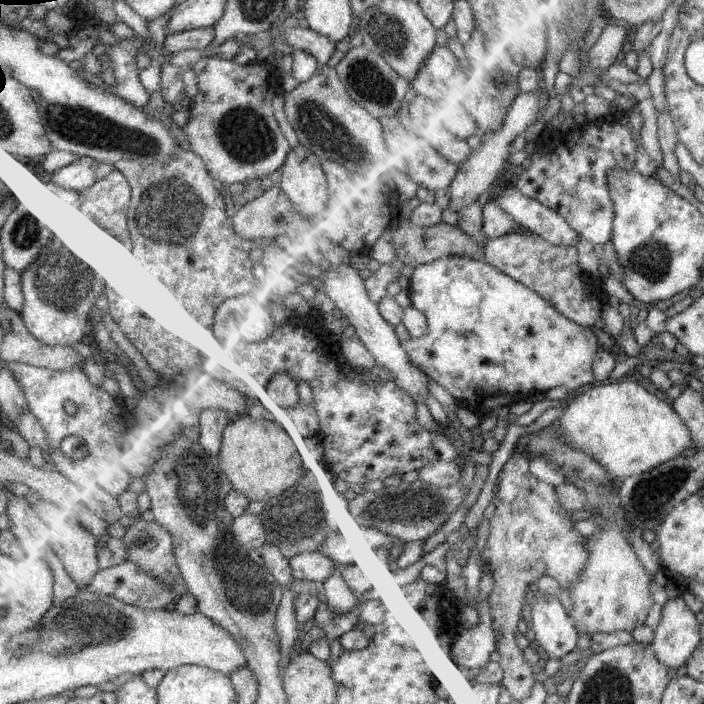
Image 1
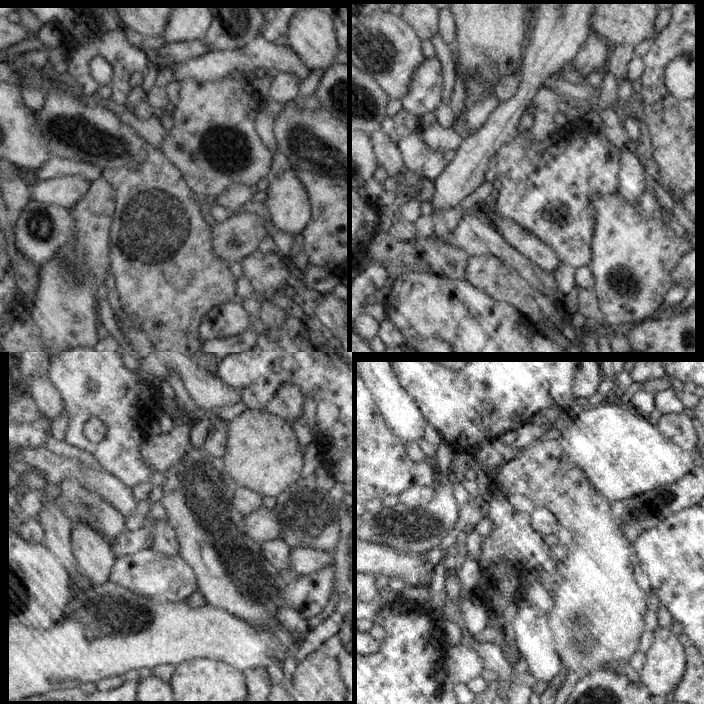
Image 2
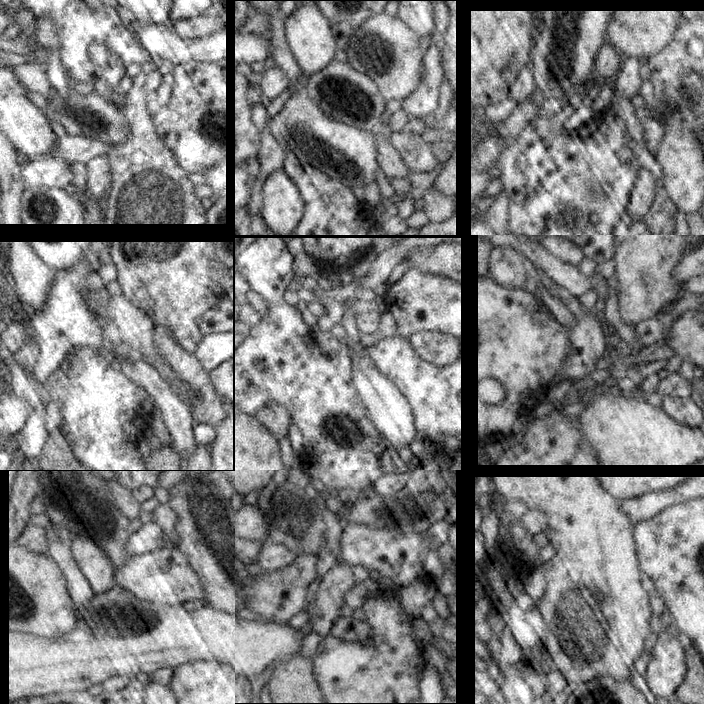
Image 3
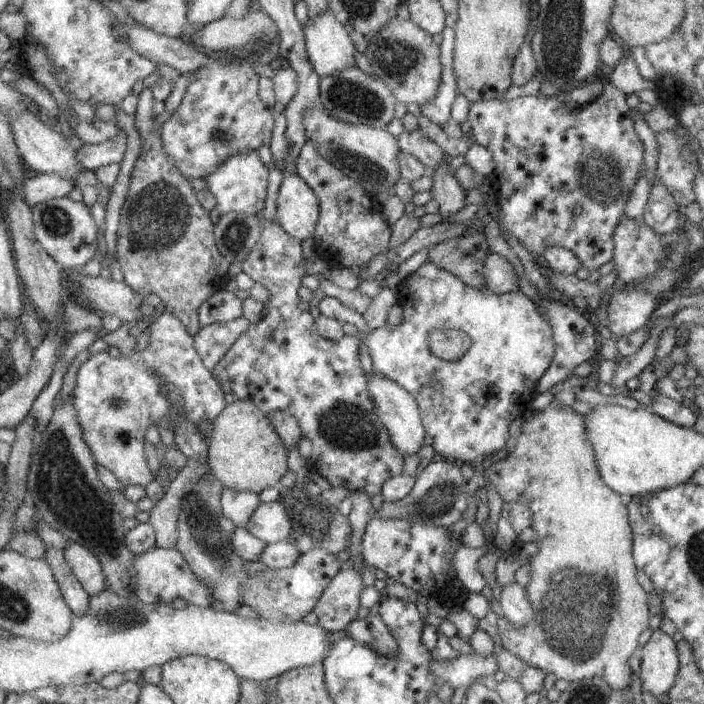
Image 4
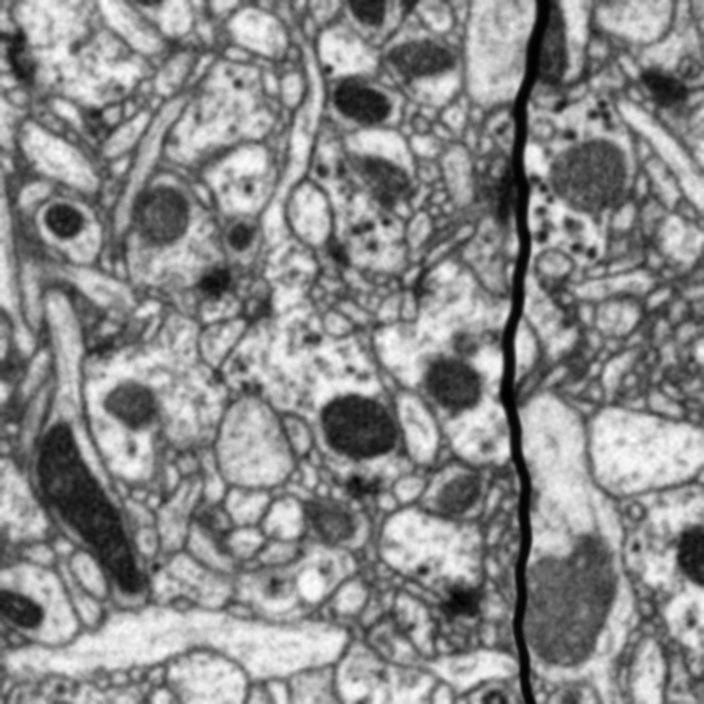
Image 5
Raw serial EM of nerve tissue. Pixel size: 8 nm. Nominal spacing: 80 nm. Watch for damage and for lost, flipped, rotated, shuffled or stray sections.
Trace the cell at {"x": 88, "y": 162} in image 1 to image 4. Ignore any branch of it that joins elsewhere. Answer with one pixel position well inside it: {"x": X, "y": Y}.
{"x": 42, "y": 187}

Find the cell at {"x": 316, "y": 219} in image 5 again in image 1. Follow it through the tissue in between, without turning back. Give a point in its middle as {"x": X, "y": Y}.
{"x": 302, "y": 179}

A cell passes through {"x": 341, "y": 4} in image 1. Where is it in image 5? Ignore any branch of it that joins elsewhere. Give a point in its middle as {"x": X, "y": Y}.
{"x": 341, "y": 53}

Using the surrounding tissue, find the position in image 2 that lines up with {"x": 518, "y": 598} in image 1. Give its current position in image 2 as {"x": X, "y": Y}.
{"x": 508, "y": 619}

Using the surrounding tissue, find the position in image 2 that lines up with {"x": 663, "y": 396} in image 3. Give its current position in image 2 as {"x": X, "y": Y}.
{"x": 658, "y": 410}

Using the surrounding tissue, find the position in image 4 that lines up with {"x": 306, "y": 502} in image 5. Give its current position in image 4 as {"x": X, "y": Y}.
{"x": 296, "y": 502}

